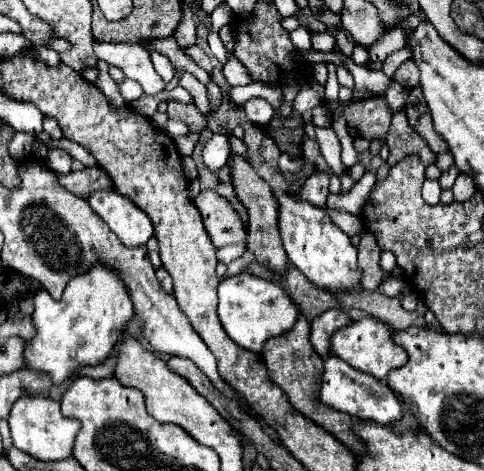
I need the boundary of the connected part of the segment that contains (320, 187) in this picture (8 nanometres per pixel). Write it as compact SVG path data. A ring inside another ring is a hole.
M316 172L306 180L304 188L296 196L314 204L314 206L324 206L326 196L330 194L328 192L328 180L330 180L330 176L326 172Z

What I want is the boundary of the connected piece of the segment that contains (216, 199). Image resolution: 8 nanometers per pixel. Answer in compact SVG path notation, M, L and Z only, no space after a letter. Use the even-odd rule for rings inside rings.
M214 190L200 192L194 204L200 210L206 232L210 234L216 248L246 242L246 230L240 222L240 216L232 210L230 202L226 202Z

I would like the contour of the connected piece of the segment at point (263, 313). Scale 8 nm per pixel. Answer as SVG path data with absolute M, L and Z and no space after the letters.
M242 272L236 276L224 278L218 284L218 316L226 334L238 346L260 354L264 350L264 344L270 338L290 332L290 328L300 316L300 308L280 284Z

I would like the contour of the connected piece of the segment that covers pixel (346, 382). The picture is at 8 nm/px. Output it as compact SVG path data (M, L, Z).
M328 356L324 362L320 400L322 404L334 410L346 412L360 420L372 420L376 424L392 424L402 418L402 404L384 380L378 380L366 372L360 372L336 356Z

